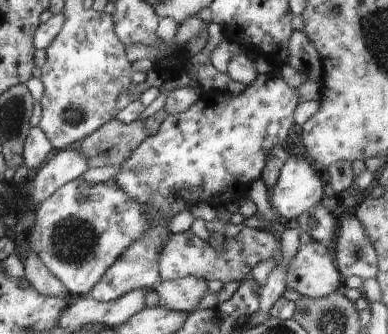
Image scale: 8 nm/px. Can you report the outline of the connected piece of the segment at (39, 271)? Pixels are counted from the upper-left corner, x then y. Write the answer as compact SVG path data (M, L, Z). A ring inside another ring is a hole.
M31 250L29 258L26 260L26 277L31 284L47 296L67 296L69 290L63 284L59 276L55 276L50 268L45 265L43 258Z

